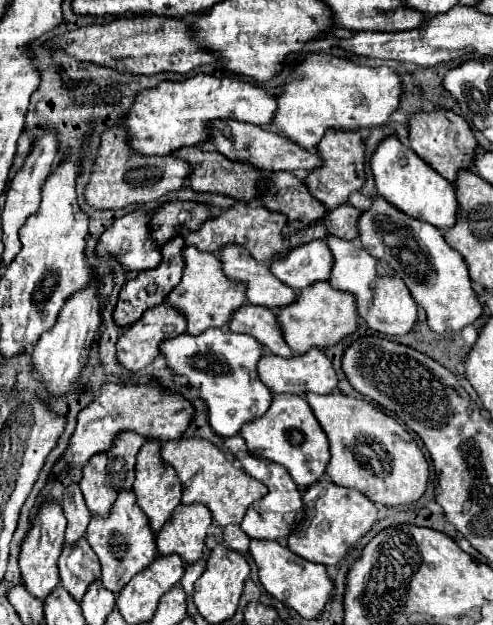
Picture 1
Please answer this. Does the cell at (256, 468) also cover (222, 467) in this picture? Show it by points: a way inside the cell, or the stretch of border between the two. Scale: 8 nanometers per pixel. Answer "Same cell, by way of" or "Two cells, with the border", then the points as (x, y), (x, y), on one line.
Two cells, with the border (225, 451), (238, 462), (238, 465), (252, 479), (260, 481), (260, 483), (263, 483), (268, 488), (266, 495), (252, 503), (248, 508)

